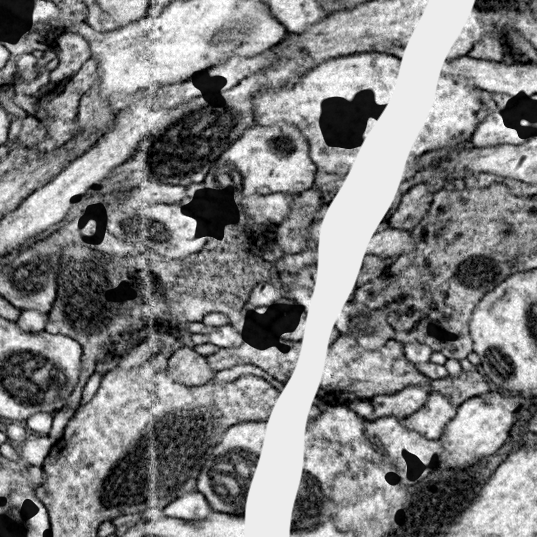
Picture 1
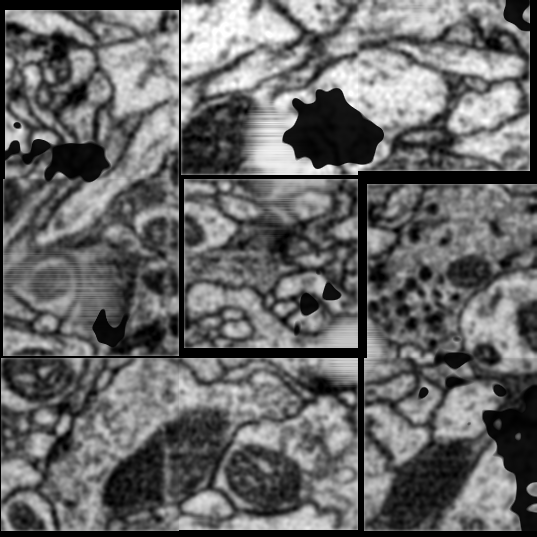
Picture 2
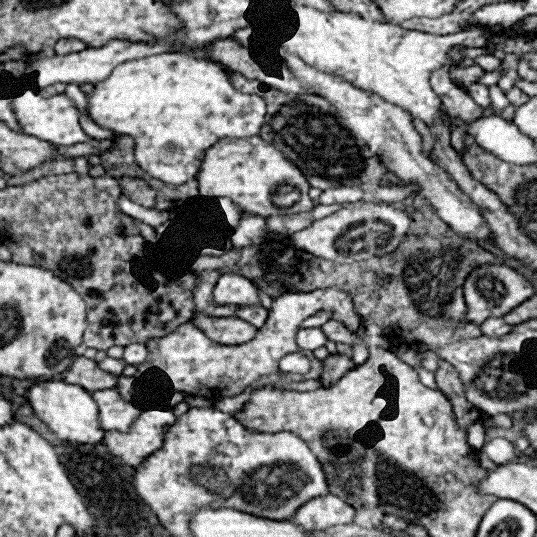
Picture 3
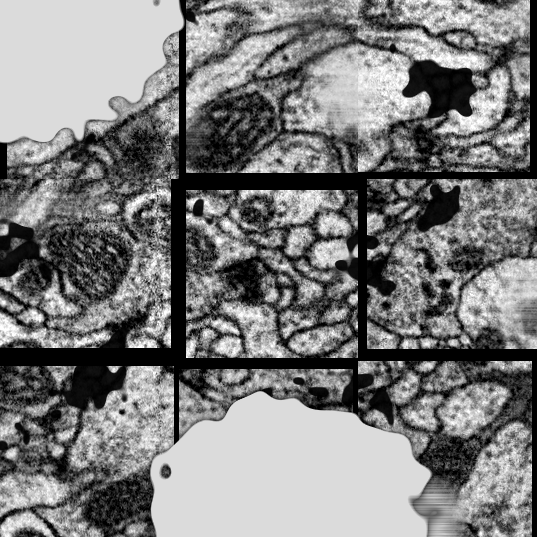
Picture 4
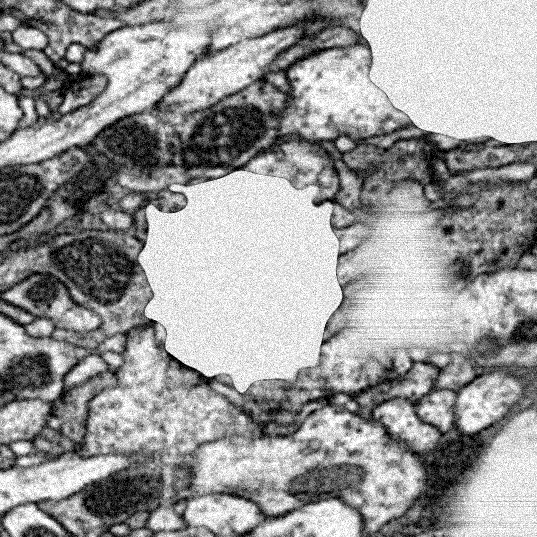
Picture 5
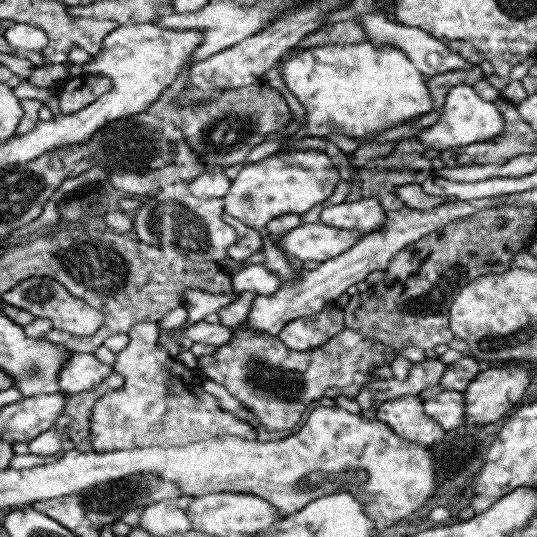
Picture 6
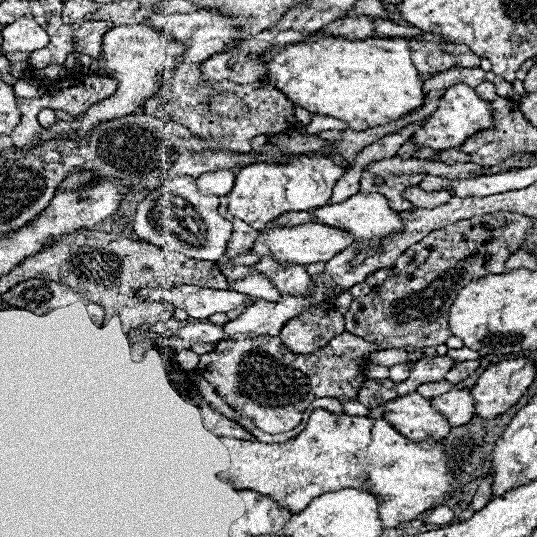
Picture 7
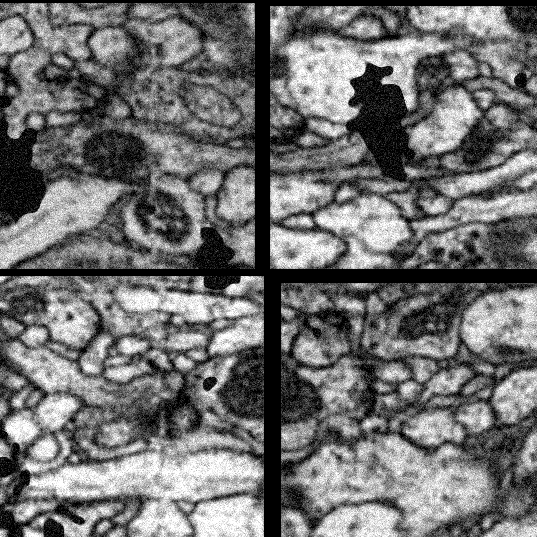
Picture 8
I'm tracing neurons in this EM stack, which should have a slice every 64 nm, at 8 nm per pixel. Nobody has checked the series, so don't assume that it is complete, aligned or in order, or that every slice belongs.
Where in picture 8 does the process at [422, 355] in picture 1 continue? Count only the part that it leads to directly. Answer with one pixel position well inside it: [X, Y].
[409, 390]

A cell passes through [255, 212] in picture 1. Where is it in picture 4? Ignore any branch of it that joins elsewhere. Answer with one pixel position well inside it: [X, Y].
[327, 225]

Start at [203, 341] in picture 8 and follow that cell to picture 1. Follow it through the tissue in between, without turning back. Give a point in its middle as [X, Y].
[227, 337]

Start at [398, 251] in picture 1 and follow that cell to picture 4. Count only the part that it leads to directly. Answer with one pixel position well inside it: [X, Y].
[326, 254]

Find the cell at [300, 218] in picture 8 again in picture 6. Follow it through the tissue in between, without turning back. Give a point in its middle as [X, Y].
[286, 223]

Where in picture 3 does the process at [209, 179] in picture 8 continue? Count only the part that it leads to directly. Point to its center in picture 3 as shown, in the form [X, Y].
[336, 196]

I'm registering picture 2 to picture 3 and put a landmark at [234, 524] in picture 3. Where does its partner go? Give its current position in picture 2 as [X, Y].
[301, 516]

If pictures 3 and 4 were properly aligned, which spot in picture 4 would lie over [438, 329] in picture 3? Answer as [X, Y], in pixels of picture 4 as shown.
[90, 318]

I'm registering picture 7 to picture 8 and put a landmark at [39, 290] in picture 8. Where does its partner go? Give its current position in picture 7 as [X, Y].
[44, 283]

